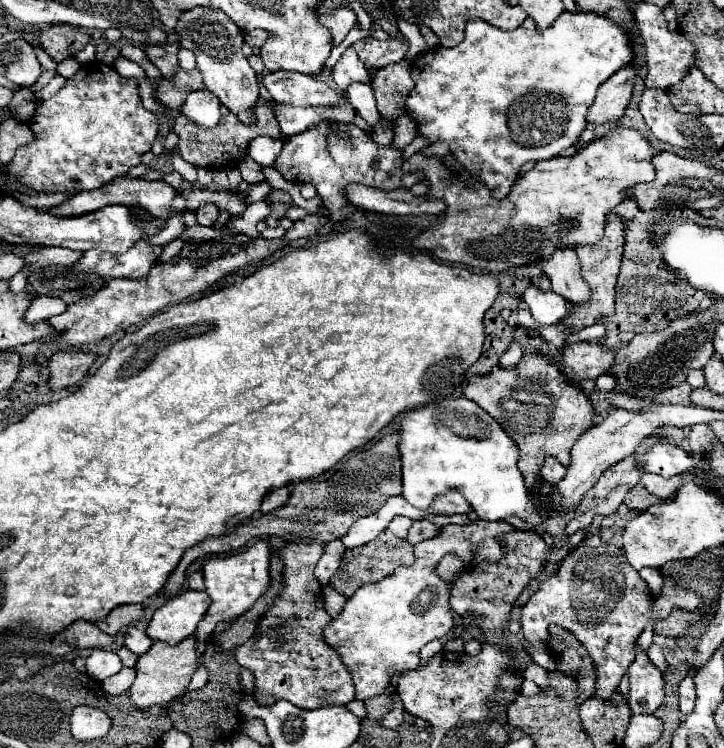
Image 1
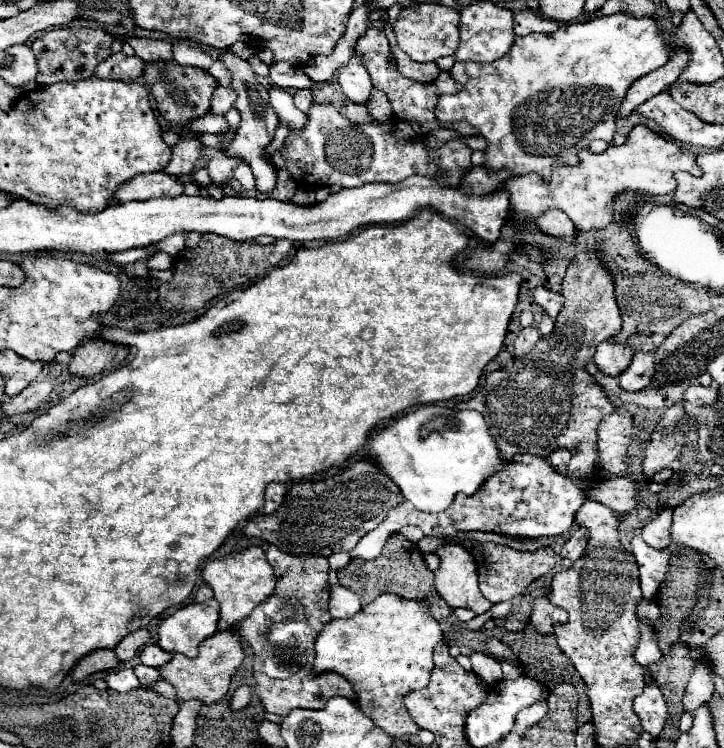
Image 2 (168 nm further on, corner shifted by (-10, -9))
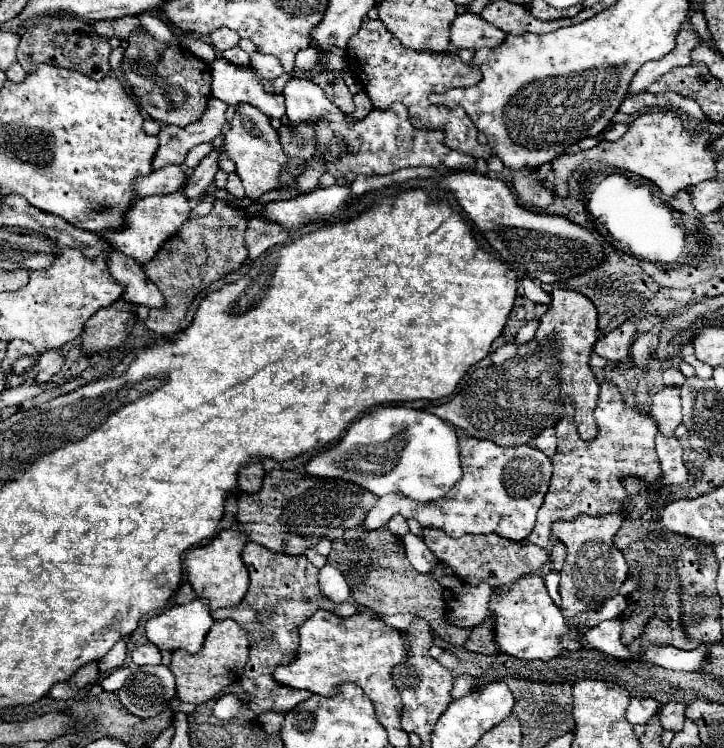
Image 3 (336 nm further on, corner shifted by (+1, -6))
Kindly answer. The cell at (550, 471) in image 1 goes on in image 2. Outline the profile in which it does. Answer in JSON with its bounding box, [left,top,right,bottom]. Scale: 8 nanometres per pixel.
[548,449,570,475]

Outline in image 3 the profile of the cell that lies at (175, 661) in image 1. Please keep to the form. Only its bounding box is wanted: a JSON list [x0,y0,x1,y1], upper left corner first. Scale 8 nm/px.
[169,620,249,706]

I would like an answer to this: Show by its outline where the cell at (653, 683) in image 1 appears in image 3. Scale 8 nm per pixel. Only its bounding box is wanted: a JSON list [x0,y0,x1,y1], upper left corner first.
[627,698,659,724]

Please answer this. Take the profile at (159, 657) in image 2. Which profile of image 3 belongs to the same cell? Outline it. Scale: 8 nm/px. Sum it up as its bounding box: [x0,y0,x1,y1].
[131,644,161,666]

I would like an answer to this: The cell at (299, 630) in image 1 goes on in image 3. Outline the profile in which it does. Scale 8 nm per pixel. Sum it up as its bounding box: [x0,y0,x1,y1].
[213,542,357,716]

